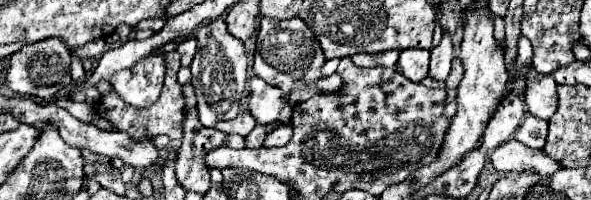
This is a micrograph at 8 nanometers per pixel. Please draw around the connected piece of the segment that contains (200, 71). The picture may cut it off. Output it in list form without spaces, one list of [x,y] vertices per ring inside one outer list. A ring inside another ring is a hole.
[[[224,19],[204,23],[196,33],[196,41],[198,41],[198,51],[190,65],[192,85],[194,85],[194,91],[198,97],[200,121],[206,127],[212,127],[216,121],[232,119],[238,115],[240,101],[238,101],[236,93],[244,93],[244,85],[246,85],[246,77],[248,77],[248,71],[246,71],[248,61],[246,61],[246,53],[244,53],[244,43],[228,33]]]

